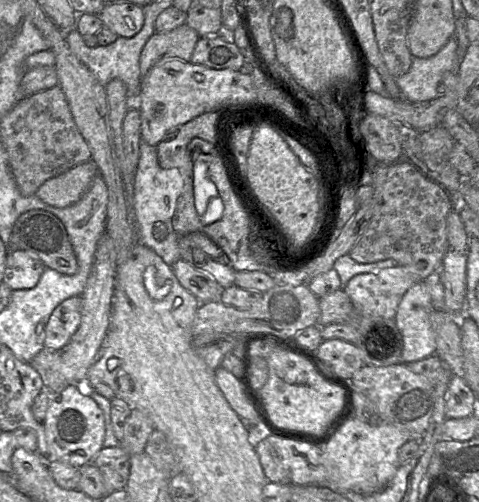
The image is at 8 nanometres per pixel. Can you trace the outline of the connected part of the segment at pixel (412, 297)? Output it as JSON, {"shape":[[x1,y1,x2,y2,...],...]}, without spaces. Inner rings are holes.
{"shape":[[424,280,417,282,402,297,395,323,402,337,400,362,419,361,436,354,436,342,430,324,431,297]]}

